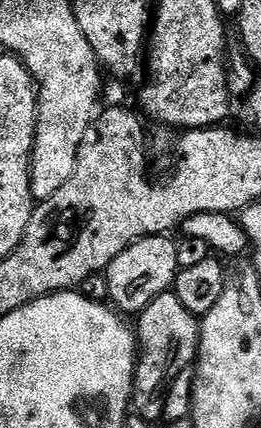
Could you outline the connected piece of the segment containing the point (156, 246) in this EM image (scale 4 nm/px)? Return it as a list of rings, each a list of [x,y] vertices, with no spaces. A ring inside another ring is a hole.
[[[167,235],[158,237],[142,237],[139,241],[134,241],[109,267],[105,270],[107,277],[107,293],[111,296],[110,304],[114,306],[120,314],[138,315],[143,312],[157,295],[172,292],[175,284],[175,276],[180,271],[178,265],[179,246]]]

